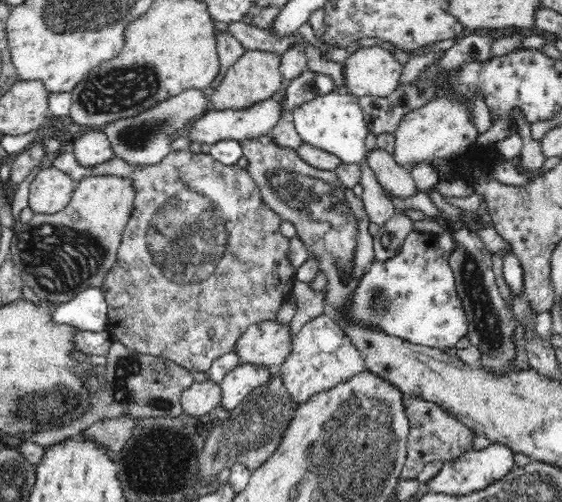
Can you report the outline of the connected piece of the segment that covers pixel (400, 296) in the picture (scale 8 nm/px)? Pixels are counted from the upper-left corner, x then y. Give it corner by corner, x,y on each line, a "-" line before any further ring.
414,231
402,244
398,255
380,261
375,259
368,271
358,279
350,301
340,309
339,321
343,324
358,324
372,330
404,339
412,344
432,348
455,348
456,343
466,337
469,321
455,286
455,277
446,253
437,242
437,235

